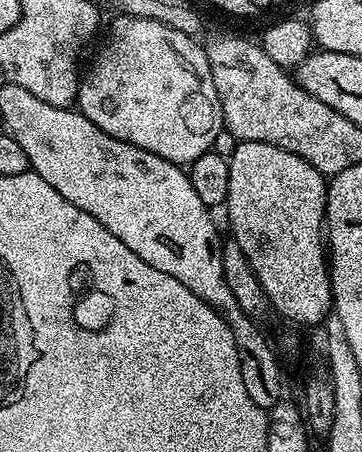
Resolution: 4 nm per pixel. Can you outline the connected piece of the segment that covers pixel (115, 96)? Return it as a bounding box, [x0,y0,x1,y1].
[76,16,223,167]

